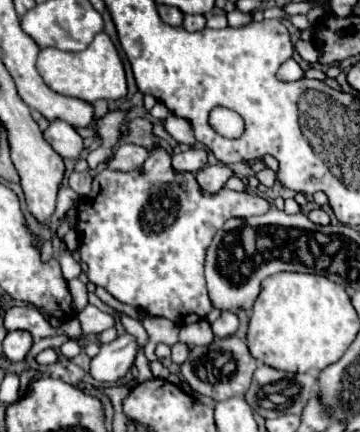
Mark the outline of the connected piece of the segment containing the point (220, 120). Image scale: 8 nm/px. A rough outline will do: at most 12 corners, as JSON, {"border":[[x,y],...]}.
{"border":[[226,107],[210,113],[210,125],[224,137],[240,137],[242,117]]}

